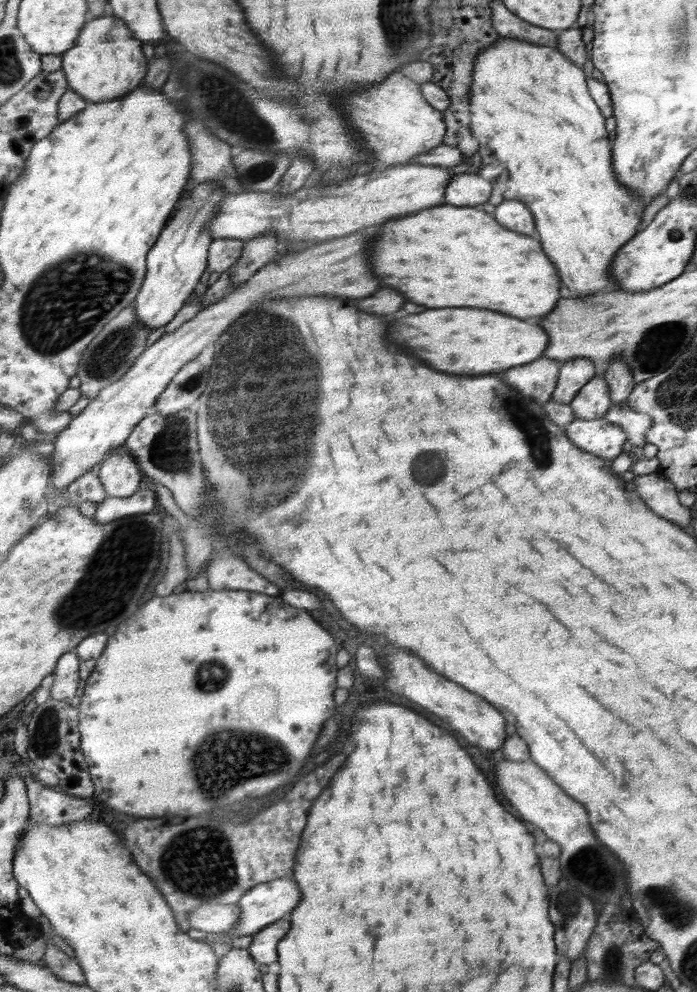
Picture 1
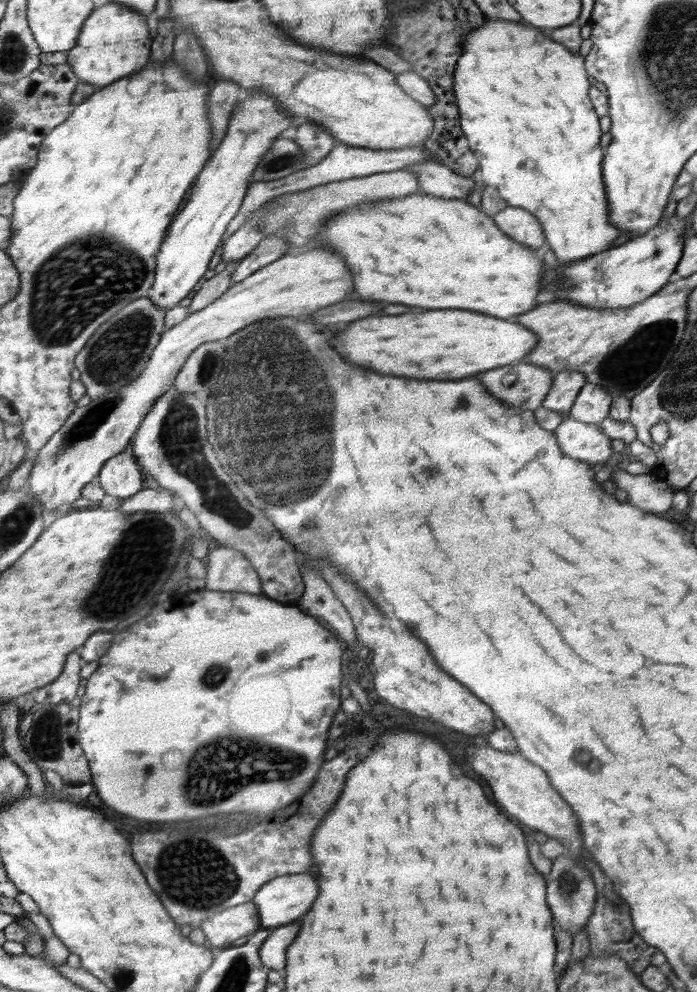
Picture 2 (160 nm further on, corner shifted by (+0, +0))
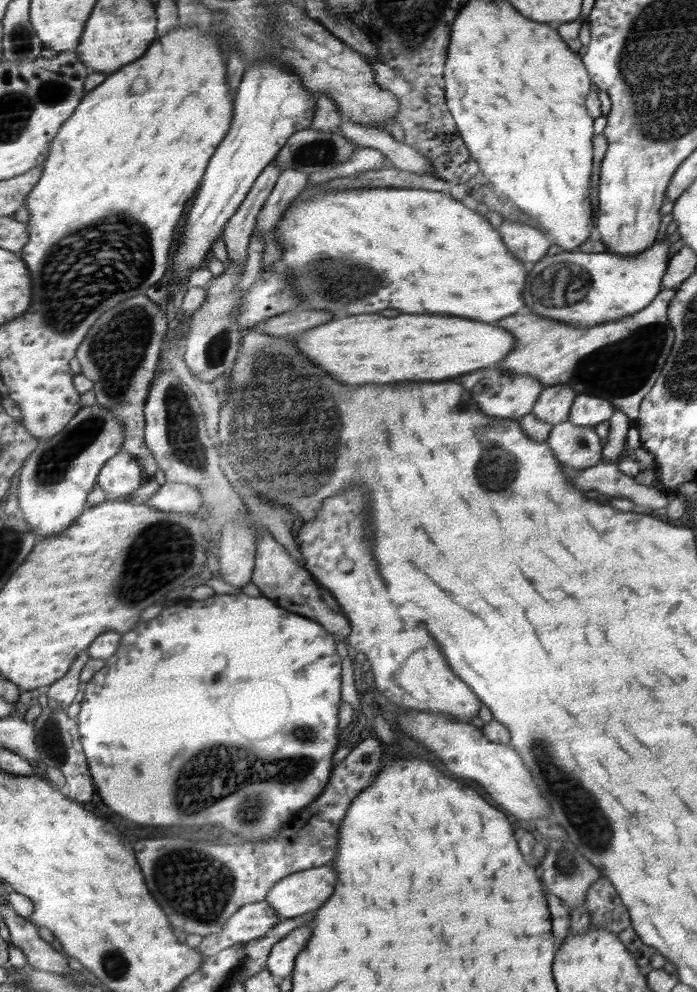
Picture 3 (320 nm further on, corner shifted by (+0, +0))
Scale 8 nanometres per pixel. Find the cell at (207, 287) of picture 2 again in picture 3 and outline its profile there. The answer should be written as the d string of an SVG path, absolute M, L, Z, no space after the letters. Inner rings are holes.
M272 161L255 180L243 205L232 216L224 238L231 265L242 267L246 264L249 239L257 221L257 214L266 203L270 191L275 187L281 168Z

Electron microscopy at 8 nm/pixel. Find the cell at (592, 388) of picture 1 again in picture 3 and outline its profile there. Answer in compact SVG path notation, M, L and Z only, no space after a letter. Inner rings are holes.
M578 393L570 409L569 422L578 426L595 427L612 417L615 407L599 396Z

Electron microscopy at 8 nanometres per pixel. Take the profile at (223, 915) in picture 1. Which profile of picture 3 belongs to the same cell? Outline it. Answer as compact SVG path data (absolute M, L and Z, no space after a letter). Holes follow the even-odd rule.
M255 902L240 908L220 933L204 937L197 947L204 958L208 958L238 942L245 943L267 935L279 922L278 914L268 902Z

